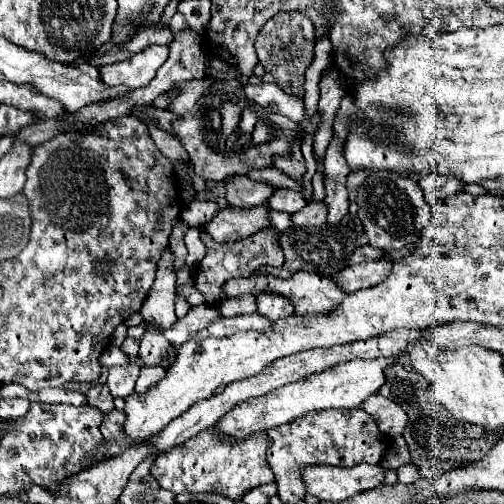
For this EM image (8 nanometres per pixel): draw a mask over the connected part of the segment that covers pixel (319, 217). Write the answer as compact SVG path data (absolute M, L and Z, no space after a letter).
M310 201L310 203L306 203L306 207L302 211L292 215L292 221L294 221L294 225L300 225L300 227L322 225L322 223L326 223L326 215L328 215L328 207L324 201L318 201L318 203Z

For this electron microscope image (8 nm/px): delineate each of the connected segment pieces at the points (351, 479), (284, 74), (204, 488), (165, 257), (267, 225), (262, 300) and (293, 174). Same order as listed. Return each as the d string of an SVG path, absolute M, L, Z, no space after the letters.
M356 465L350 469L340 467L308 467L304 469L304 481L308 495L316 495L322 501L342 501L356 493L374 489L384 481L382 465Z
M282 13L272 17L258 35L256 41L258 61L264 65L268 73L274 75L278 87L290 95L304 97L304 71L312 63L314 57L314 25L306 15L300 13Z
M214 427L202 431L200 435L184 441L180 447L166 451L156 457L152 467L152 477L162 489L178 493L220 493L230 499L242 499L250 489L272 483L274 475L266 459L268 433L260 431L244 441L234 441L230 435L218 435Z
M166 249L162 253L162 259L158 261L158 273L156 273L156 281L152 285L152 291L148 295L148 299L144 299L140 315L144 317L144 321L162 327L162 329L170 329L178 317L174 313L174 297L176 297L176 273L172 269L172 253Z
M266 205L248 207L248 211L240 211L238 207L228 207L222 209L204 229L218 243L238 241L248 235L254 235L260 229L272 229L270 209Z
M260 293L258 295L258 313L266 319L284 319L288 315L294 315L292 311L292 303L288 303L288 299L278 299L278 295L268 295L268 293Z
M292 145L292 157L286 157L286 159L278 159L274 157L274 167L280 169L284 175L288 175L290 179L302 183L304 179L304 173L306 173L306 163L304 163L304 157L300 153L300 147Z

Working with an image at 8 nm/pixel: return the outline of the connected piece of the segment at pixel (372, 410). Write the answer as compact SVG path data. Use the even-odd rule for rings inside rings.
M376 393L376 395L370 395L370 397L364 401L362 409L374 417L378 429L380 429L384 435L388 435L388 437L398 437L398 435L402 435L402 429L404 429L408 417L406 417L406 413L402 411L402 407L396 405L394 401L390 401L390 399L382 397L380 393Z

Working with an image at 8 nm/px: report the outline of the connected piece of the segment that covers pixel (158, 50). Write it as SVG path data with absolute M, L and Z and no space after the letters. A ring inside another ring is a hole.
M148 45L144 51L112 65L100 67L100 77L106 85L126 85L130 89L138 89L148 85L154 77L158 67L168 59L168 47Z

